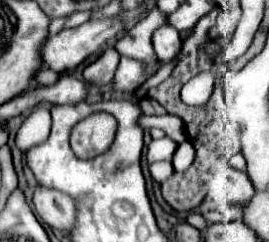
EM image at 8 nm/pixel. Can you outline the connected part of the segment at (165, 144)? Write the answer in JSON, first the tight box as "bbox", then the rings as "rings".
{"bbox":[148,137,176,163],"rings":[[[168,137],[164,139],[158,139],[158,141],[152,141],[150,147],[148,147],[148,163],[156,163],[156,161],[170,161],[174,151],[176,151],[176,143]]]}

